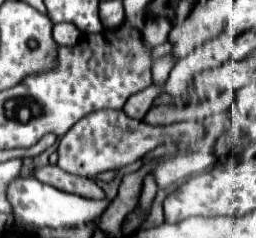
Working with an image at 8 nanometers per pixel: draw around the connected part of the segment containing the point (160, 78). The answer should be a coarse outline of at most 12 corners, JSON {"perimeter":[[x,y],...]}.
{"perimeter":[[160,57],[152,65],[152,83],[162,87],[174,61]]}

